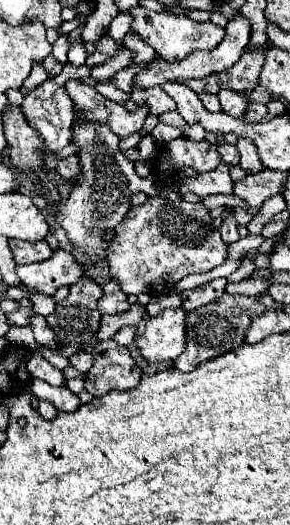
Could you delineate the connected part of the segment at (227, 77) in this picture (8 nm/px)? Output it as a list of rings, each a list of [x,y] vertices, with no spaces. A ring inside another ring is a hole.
[[[246,48],[244,56],[228,70],[200,78],[200,80],[184,80],[186,86],[190,86],[194,92],[212,92],[218,94],[220,88],[230,88],[236,92],[252,90],[258,86],[258,74],[264,64],[264,48],[250,50]]]

